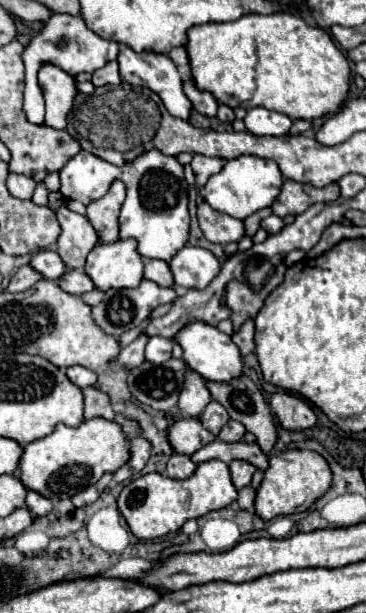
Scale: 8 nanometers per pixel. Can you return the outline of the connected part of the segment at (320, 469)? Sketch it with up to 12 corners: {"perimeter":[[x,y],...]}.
{"perimeter":[[312,450],[270,458],[256,494],[262,520],[306,512],[332,486]]}

